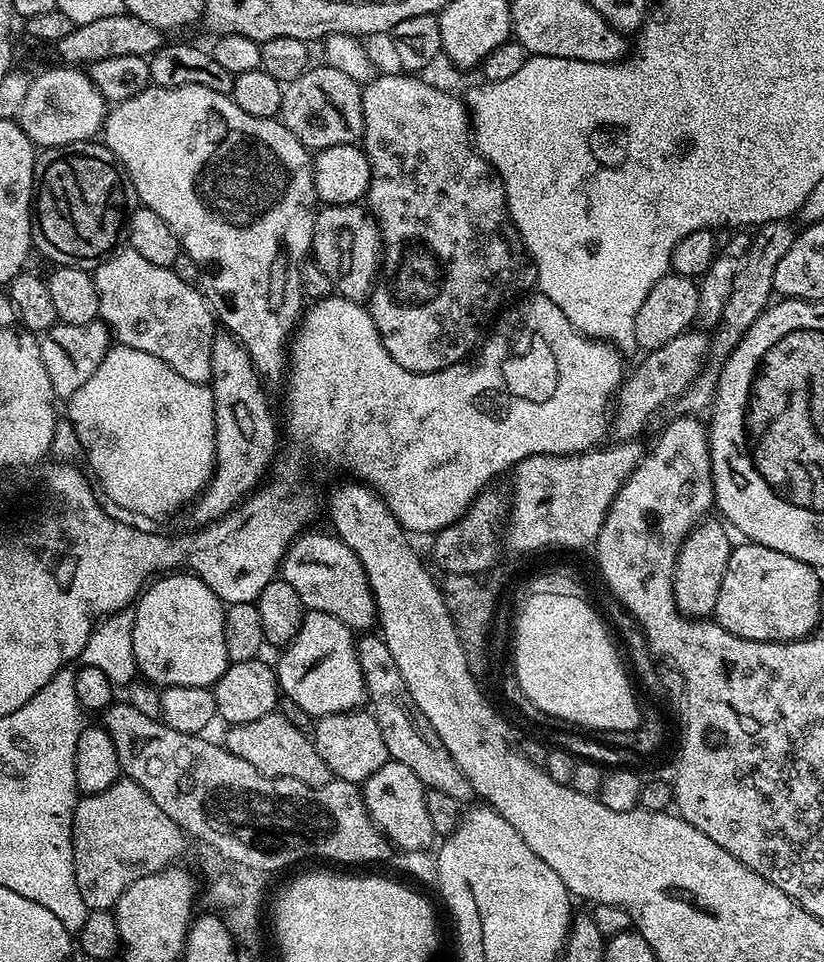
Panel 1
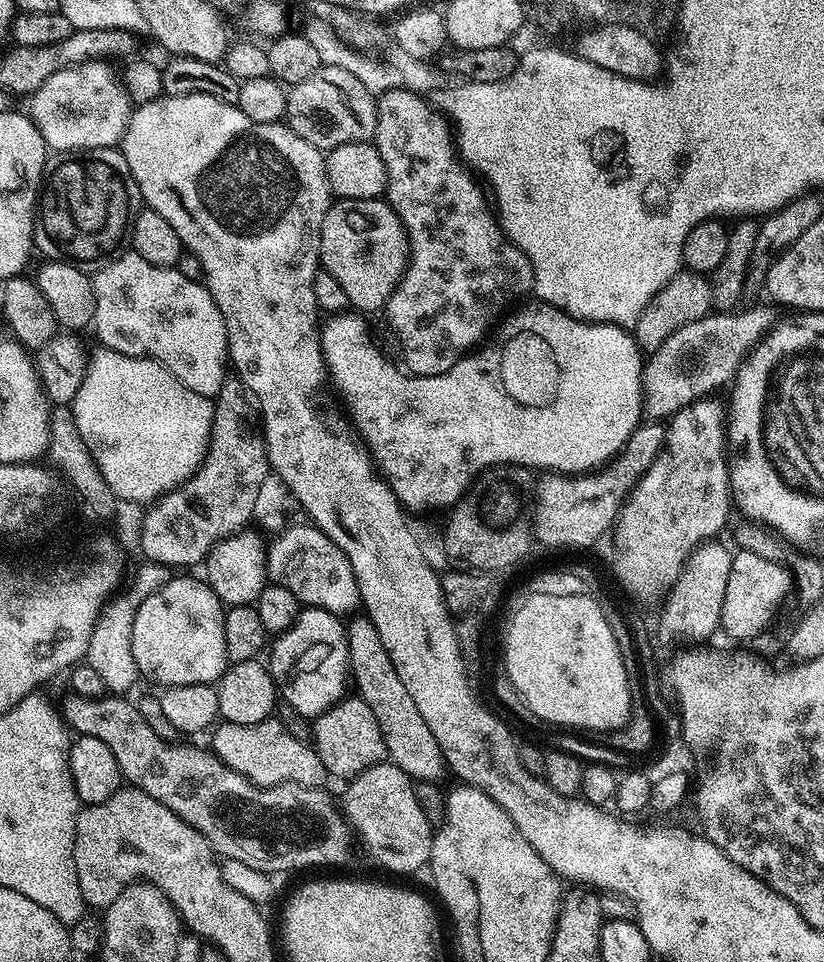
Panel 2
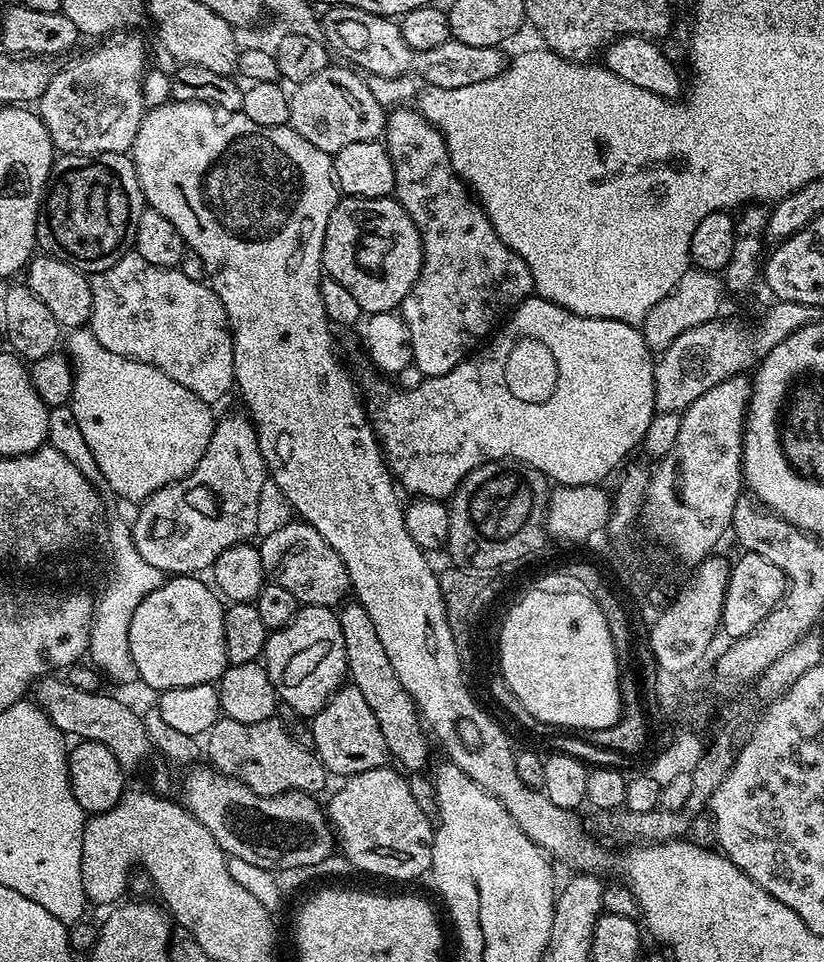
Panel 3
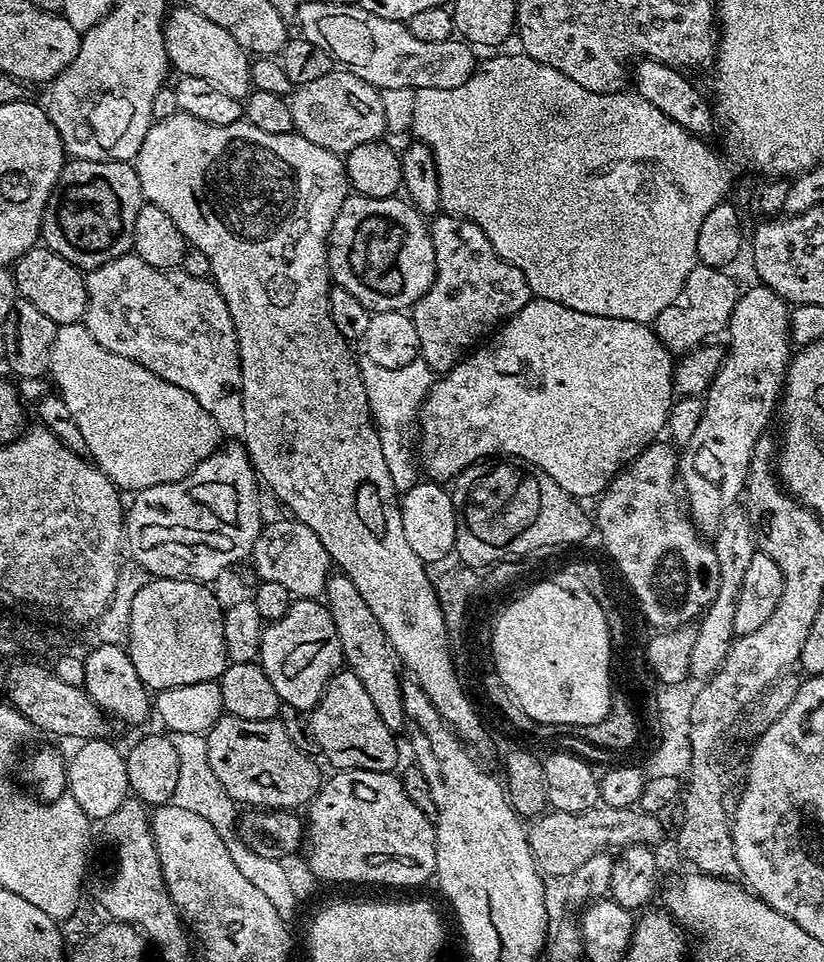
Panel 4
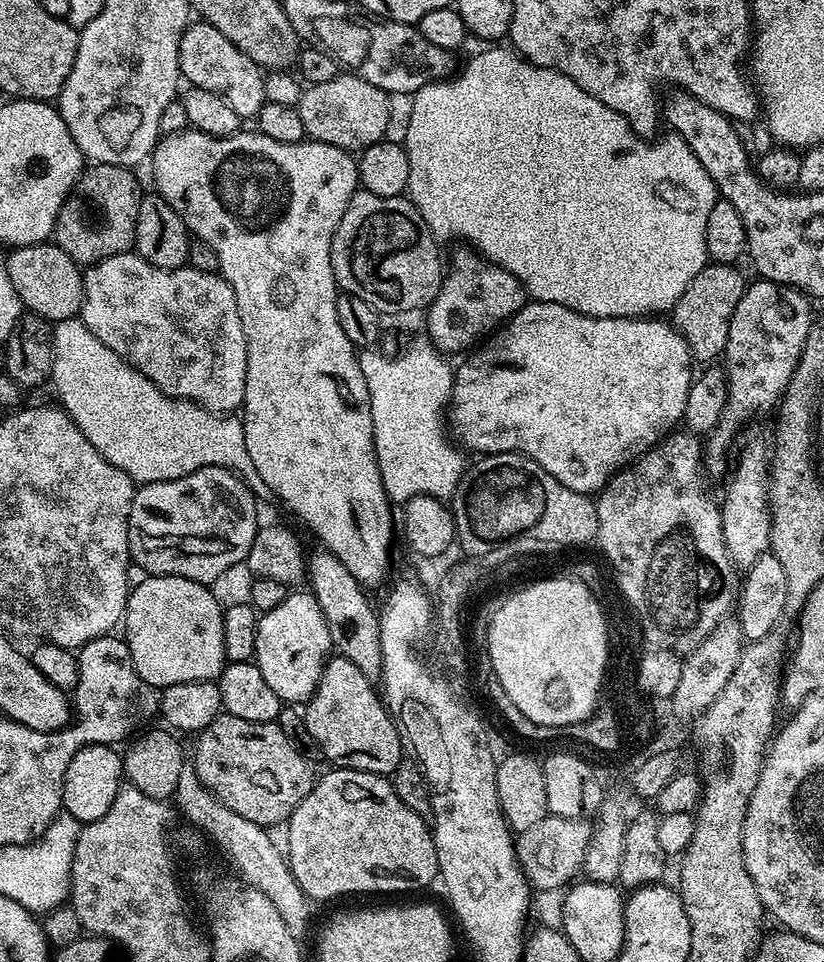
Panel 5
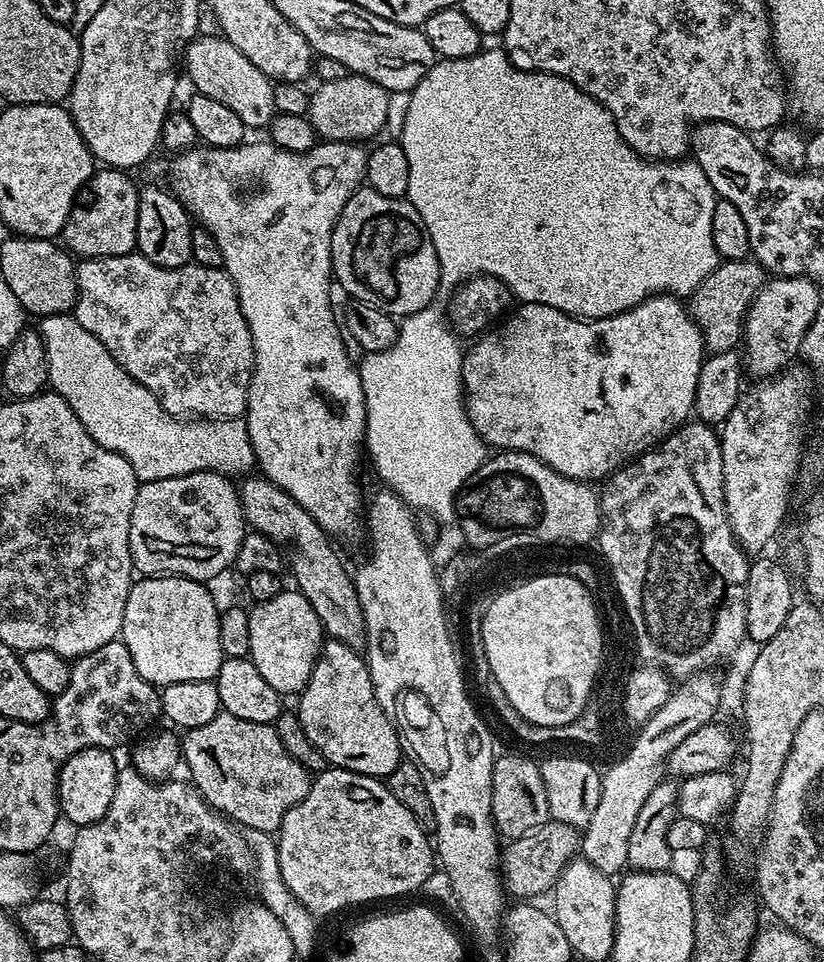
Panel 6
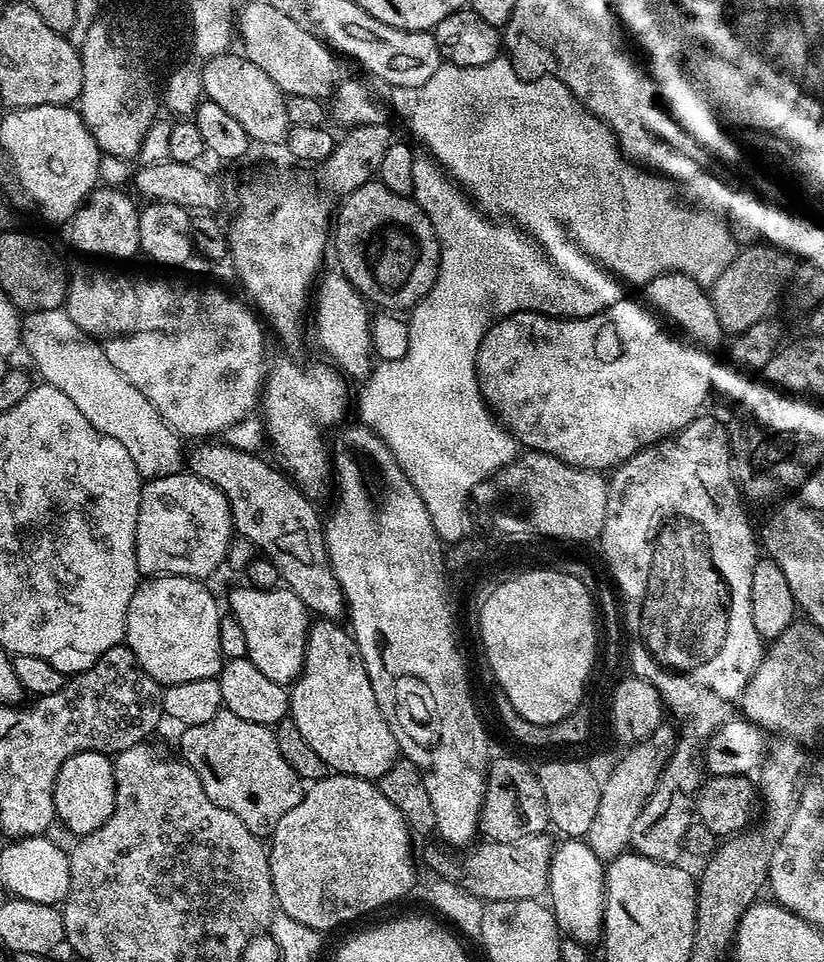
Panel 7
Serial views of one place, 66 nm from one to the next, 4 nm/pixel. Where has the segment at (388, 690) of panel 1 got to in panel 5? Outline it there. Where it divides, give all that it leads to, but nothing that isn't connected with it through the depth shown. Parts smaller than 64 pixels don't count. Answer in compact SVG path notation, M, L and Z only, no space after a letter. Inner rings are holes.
M319 551L307 557L306 572L310 580L312 576L310 591L326 618L333 649L339 655L350 658L350 662L354 662L354 666L358 666L358 670L362 670L368 680L379 681L382 674L382 642L377 605L368 601L364 593L367 592L365 585L357 582L354 574L350 574L350 570L338 562L333 552Z

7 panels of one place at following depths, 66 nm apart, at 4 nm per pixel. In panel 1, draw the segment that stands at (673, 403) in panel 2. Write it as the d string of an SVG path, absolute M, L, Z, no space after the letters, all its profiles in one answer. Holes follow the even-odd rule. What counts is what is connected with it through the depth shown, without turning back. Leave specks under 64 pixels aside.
M693 330L685 331L662 347L651 349L647 356L621 383L616 396L618 406L614 408L614 432L616 438L629 440L637 437L648 418L662 405L679 399L687 392L689 385L701 375L702 362L706 354L705 338Z

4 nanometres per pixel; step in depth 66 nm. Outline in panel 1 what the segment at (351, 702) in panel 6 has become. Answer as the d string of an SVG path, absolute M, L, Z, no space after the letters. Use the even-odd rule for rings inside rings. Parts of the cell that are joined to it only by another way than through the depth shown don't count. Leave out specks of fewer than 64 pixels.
M368 710L335 712L319 717L314 724L314 743L332 776L357 786L369 780L374 770L382 770L382 766L390 759L382 730L378 730L378 722Z

